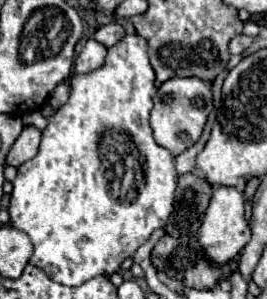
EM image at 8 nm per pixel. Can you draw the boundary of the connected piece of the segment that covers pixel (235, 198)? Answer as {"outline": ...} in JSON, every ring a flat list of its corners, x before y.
{"outline":[[215,186,211,204,207,208,207,216,201,224,199,230,199,244,207,250,209,258,217,264,225,264,233,258,239,256,239,252,243,250,243,246,251,240,251,228,245,220,245,200,243,200,243,192,233,188,233,186]]}

